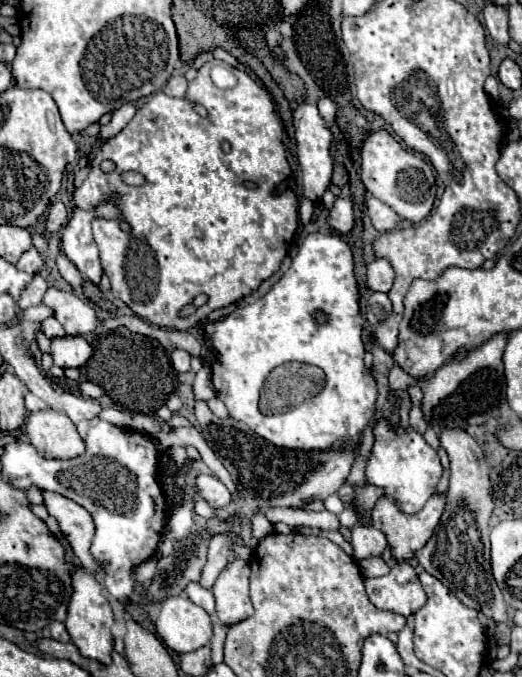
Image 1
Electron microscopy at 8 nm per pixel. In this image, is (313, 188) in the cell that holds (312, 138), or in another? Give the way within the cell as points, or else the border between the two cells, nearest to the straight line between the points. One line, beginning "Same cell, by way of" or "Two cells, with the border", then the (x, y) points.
Same cell, by way of (323, 178)

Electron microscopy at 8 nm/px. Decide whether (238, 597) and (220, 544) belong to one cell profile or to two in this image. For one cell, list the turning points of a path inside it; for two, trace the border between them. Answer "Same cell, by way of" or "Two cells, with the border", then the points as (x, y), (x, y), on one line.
Two cells, with the border (211, 589), (221, 571), (225, 570), (228, 562), (233, 557), (247, 557)

